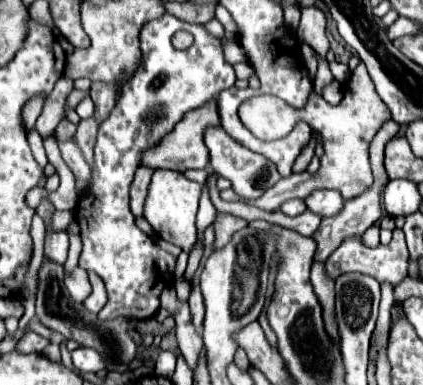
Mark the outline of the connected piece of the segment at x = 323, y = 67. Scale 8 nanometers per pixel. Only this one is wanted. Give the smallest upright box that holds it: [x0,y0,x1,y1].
[313,58,333,96]

